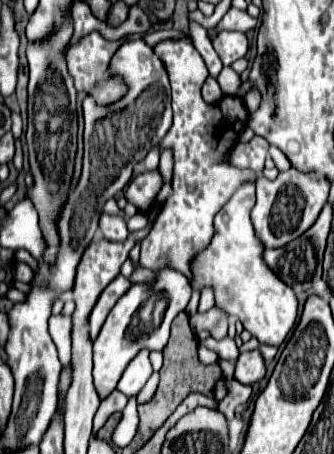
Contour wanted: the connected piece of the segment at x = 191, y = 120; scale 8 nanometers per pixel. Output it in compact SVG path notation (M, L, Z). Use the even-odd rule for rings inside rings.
M184 33L180 39L166 39L154 45L154 53L166 67L172 85L172 109L174 123L160 143L160 151L170 149L174 155L174 177L172 193L164 201L150 233L142 239L140 265L162 271L166 267L180 271L190 277L192 257L204 249L212 239L212 219L224 207L224 203L242 187L246 181L256 181L258 173L248 169L238 169L230 165L228 157L238 143L240 133L248 125L248 109L240 97L222 97L218 103L206 103L202 99L202 85L208 77L206 63L196 51L192 37ZM228 111L240 111L240 115L230 121ZM198 207L198 209L186 209ZM190 211L190 213L186 213Z

